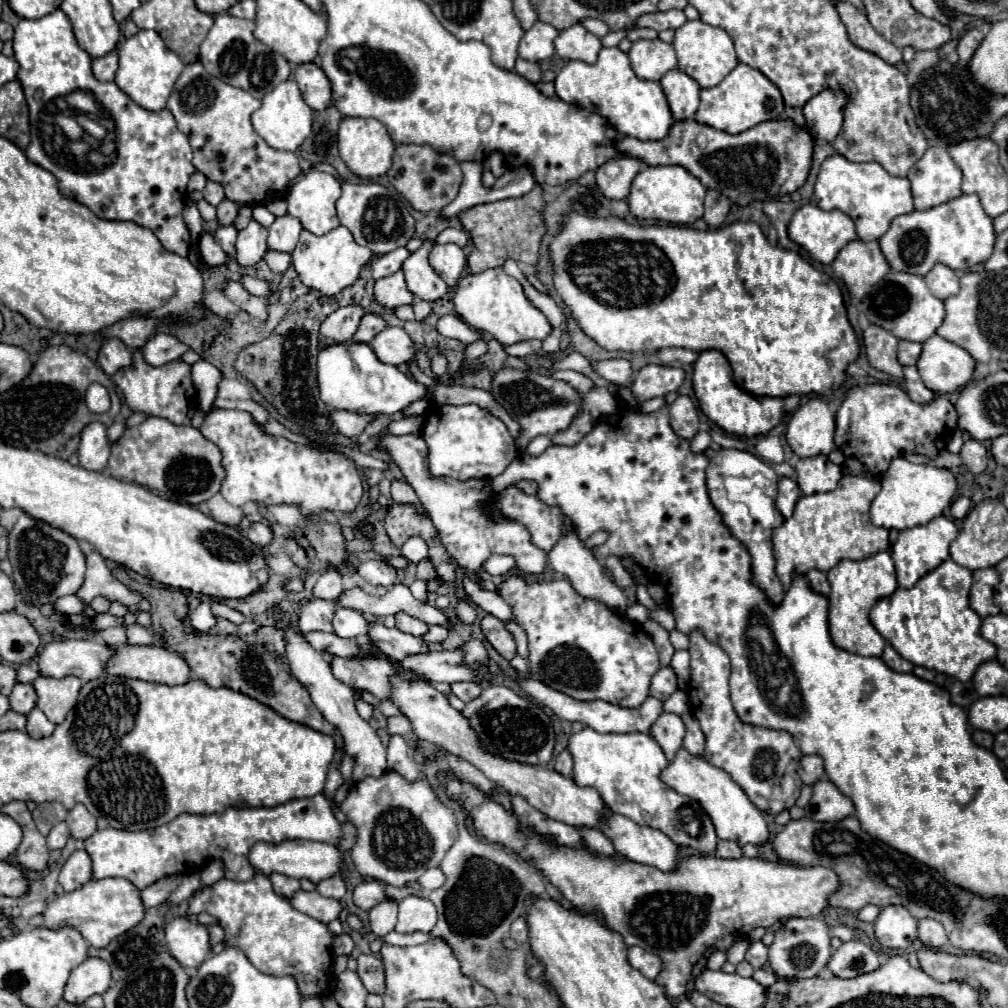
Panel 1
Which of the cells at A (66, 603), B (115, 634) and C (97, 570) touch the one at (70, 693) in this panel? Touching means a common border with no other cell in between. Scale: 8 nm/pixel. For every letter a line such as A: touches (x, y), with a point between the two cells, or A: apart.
A: apart
B: apart
C: apart

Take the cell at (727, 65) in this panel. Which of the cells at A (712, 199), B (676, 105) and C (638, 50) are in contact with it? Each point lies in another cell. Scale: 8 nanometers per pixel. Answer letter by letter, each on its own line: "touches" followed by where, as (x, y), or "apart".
A: apart
B: touches (690, 77)
C: touches (675, 55)

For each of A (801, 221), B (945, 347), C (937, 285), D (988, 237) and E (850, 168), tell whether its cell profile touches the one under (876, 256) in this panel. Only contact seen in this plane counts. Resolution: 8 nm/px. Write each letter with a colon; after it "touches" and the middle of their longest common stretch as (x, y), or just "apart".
A: touches (840, 249)
B: apart
C: apart
D: touches (883, 255)
E: touches (866, 240)

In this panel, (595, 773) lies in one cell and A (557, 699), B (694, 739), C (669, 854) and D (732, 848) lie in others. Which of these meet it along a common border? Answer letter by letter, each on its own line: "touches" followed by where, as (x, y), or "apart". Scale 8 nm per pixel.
A: touches (614, 732)
B: apart
C: touches (648, 826)
D: touches (715, 846)

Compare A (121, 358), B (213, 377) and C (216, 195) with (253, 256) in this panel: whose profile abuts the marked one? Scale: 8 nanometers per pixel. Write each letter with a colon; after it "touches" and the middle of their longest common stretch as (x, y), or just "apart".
A: apart
B: apart
C: apart

